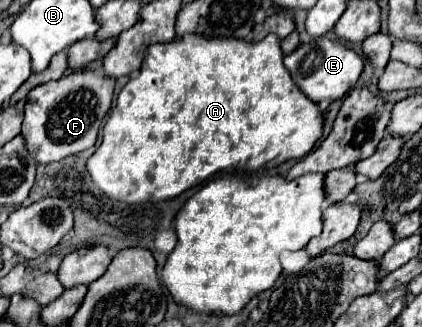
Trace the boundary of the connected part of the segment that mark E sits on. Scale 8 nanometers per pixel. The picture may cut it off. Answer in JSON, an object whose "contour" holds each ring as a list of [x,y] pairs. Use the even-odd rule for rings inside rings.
{"contour":[[[329,37],[311,39],[309,43],[301,43],[291,55],[283,59],[287,71],[291,73],[297,87],[313,101],[335,101],[343,99],[351,87],[357,83],[361,71],[363,71],[363,59],[355,55],[351,49],[347,49],[341,41],[333,41]]]}

